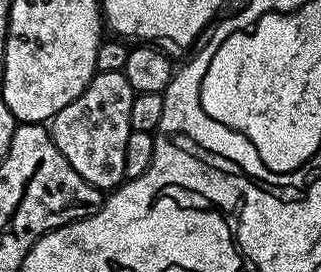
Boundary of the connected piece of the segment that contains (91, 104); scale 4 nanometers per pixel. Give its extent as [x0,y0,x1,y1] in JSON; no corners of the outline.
[51,71,135,193]

